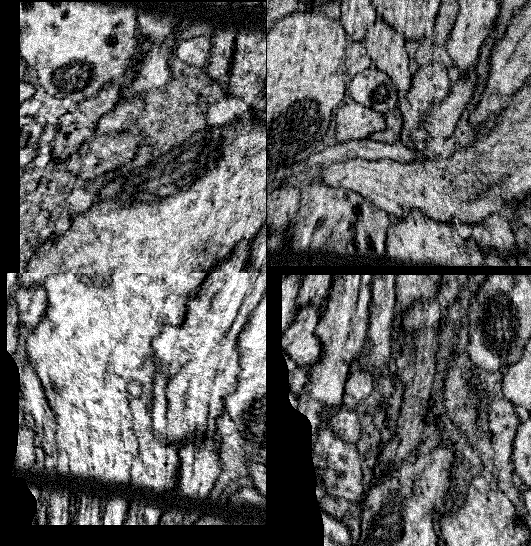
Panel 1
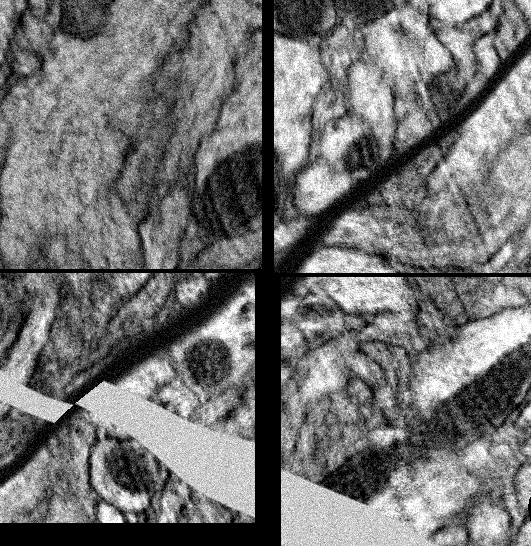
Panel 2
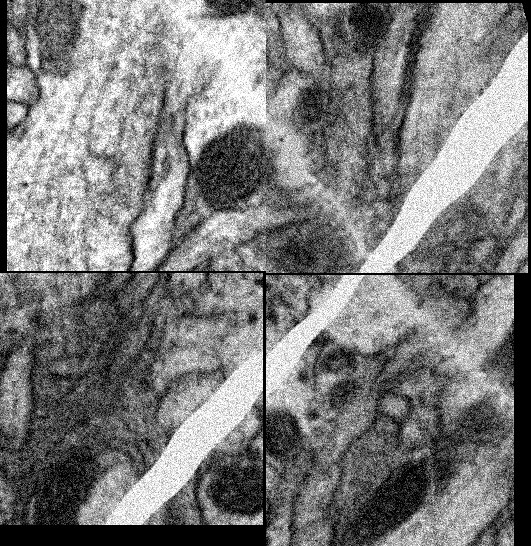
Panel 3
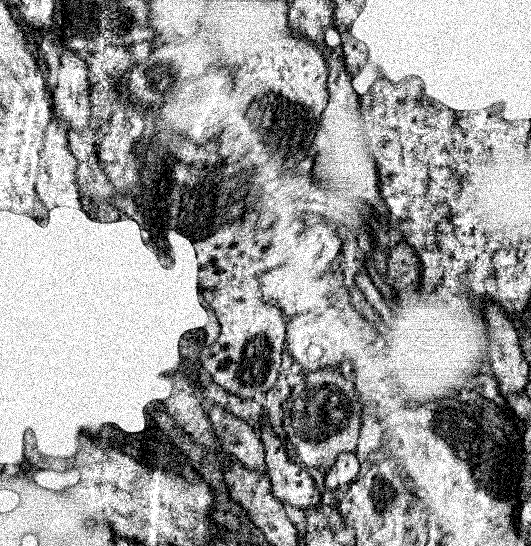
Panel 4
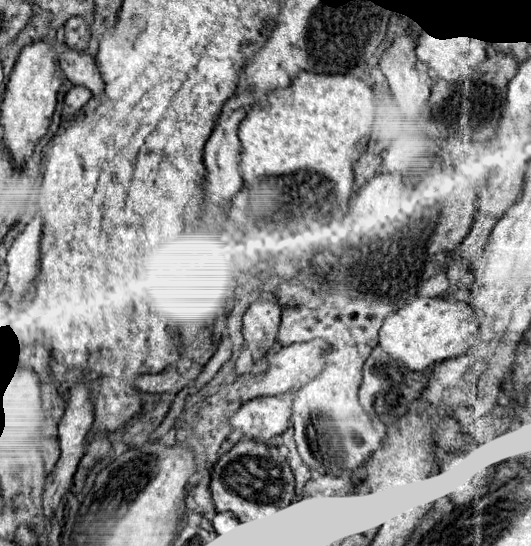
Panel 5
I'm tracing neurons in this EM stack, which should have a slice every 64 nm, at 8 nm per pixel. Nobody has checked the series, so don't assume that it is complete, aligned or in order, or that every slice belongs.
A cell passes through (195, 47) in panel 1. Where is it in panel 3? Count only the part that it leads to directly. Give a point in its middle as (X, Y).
(396, 408)

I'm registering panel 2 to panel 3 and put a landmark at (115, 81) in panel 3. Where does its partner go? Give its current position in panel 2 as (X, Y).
(147, 55)

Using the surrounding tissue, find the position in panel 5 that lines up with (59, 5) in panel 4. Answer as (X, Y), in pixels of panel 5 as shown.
(502, 93)

